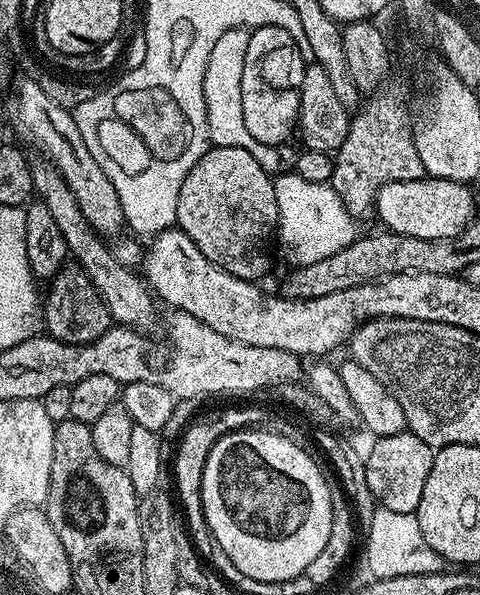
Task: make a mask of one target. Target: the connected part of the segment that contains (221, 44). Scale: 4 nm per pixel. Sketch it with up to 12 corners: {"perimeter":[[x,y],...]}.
{"perimeter":[[247,29],[218,39],[202,92],[208,141],[246,148],[270,175],[281,151],[254,140],[242,117]]}

